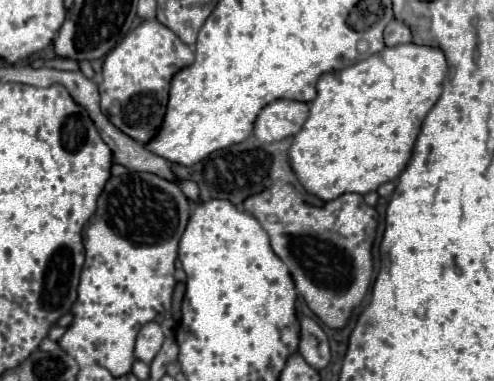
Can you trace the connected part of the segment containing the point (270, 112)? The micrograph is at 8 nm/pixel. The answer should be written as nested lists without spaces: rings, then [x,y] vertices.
[[[277,99],[261,109],[253,133],[263,143],[273,143],[291,137],[299,131],[299,127],[303,127],[307,111],[309,105],[303,101]]]

